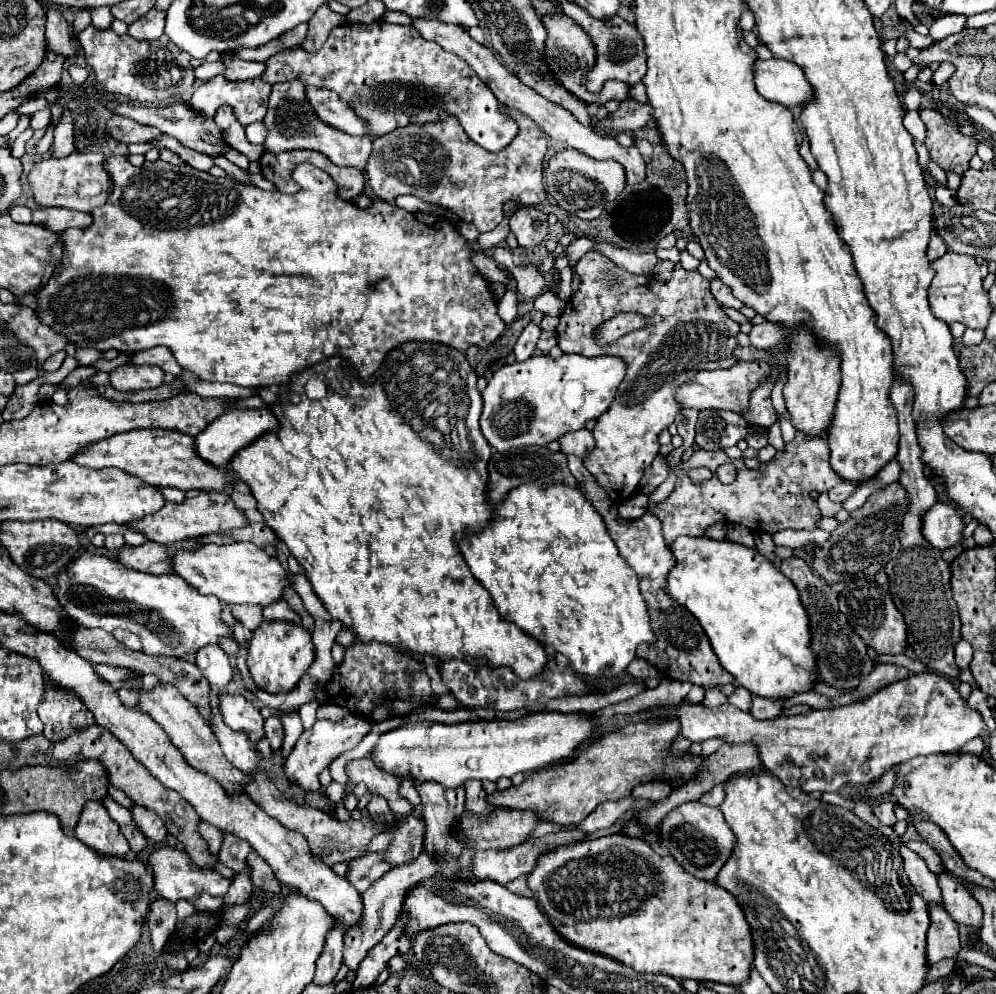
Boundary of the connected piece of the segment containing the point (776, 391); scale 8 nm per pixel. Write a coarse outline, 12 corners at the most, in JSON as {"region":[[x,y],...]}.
{"region":[[787,372],[775,382],[771,393],[771,401],[776,412],[789,422],[791,415],[785,406],[782,393]]}

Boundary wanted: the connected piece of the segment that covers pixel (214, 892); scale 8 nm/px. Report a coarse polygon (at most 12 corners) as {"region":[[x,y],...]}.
{"region":[[184,849],[150,853],[154,889],[172,903],[224,897],[232,881]]}

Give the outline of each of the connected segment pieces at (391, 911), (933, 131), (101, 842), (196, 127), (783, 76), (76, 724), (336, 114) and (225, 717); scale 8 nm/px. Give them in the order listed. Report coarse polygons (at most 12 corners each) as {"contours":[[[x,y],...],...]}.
{"contours":[[[422,853],[366,893],[362,927],[344,935],[344,965],[356,971],[390,931],[406,893],[436,873]],[[920,109],[932,161],[964,175],[978,139],[958,131],[958,113]],[[106,807],[82,809],[76,837],[104,855],[126,857],[130,845]],[[188,103],[118,105],[114,113],[152,125],[182,145],[222,155],[226,143],[214,119]],[[786,59],[756,61],[756,89],[802,109],[814,101],[804,71]],[[46,689],[38,715],[52,743],[94,723],[90,711]],[[306,87],[324,123],[350,135],[366,125],[332,91]],[[218,695],[222,721],[256,743],[260,711],[244,695]]]}

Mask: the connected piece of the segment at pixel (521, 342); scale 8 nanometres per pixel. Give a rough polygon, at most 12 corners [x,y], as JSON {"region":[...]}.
{"region":[[528,323],[514,345],[516,361],[536,353],[540,327]]}

